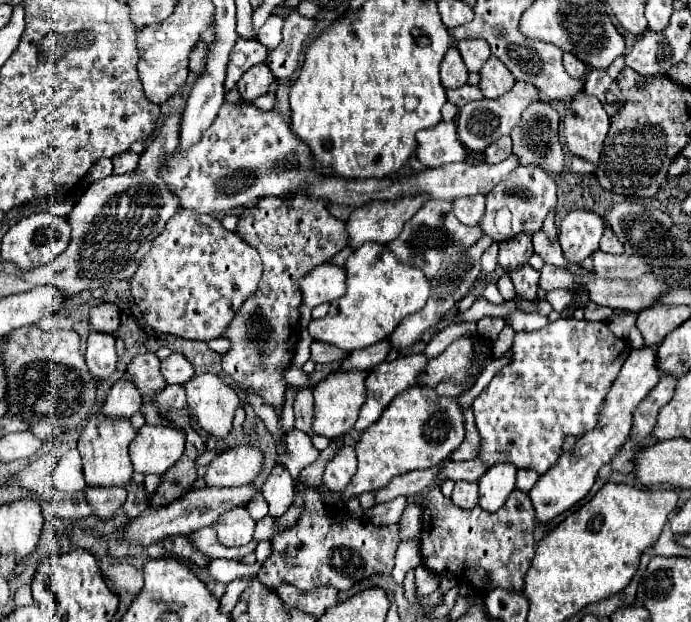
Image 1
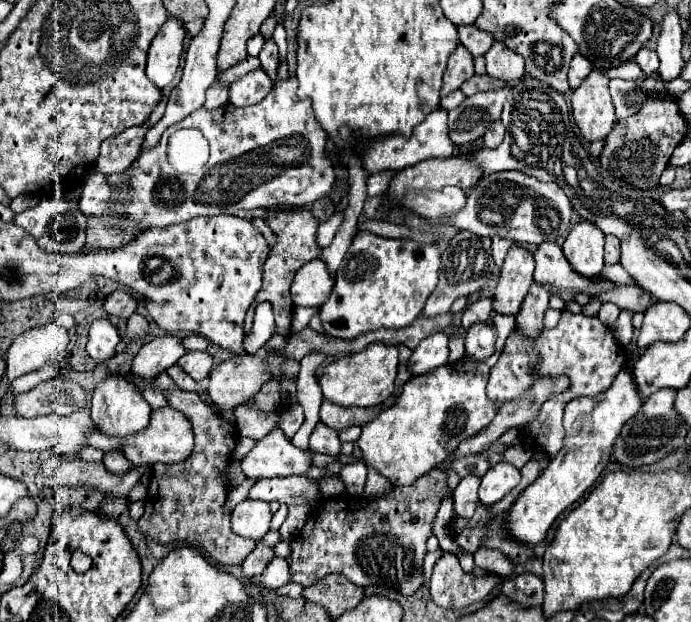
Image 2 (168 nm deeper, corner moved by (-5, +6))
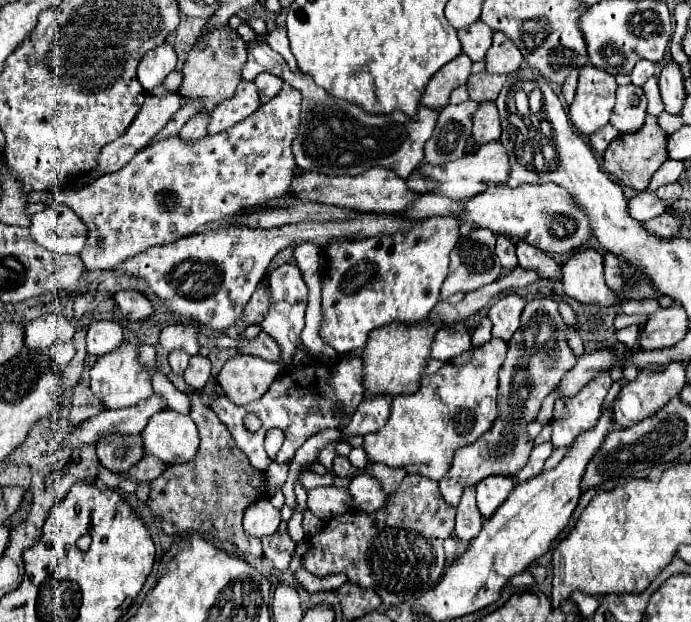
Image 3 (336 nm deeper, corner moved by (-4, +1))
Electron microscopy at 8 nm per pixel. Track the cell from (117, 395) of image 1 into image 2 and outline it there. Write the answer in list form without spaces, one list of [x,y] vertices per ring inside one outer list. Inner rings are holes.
[[[169,333],[159,335],[141,347],[139,355],[133,359],[131,373],[141,379],[157,377],[157,373],[163,373],[167,367],[177,363],[185,353],[187,349],[183,347],[181,337]]]

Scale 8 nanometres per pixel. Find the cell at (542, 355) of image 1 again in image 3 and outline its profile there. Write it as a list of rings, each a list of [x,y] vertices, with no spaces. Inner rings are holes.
[[[598,370],[596,376],[576,396],[568,398],[564,406],[554,410],[554,416],[550,420],[554,448],[570,446],[580,430],[590,430],[596,424],[610,386],[610,372]]]

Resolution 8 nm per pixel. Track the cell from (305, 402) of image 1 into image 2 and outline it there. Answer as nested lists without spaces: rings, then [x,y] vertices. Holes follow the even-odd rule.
[[[317,423],[317,427],[313,429],[313,435],[309,439],[309,449],[315,451],[315,453],[325,453],[325,455],[331,455],[331,457],[339,459],[341,441],[337,437],[337,431],[329,429],[323,423]]]

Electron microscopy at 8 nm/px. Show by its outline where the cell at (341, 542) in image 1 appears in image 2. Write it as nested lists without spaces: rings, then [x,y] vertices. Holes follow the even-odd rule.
[[[437,469],[409,487],[393,487],[377,501],[359,497],[327,499],[291,541],[293,551],[287,561],[293,581],[309,587],[325,575],[341,573],[359,587],[381,585],[401,595],[417,593],[423,587],[427,539],[433,535],[439,505],[447,497],[453,497],[453,491],[447,489],[447,471]]]

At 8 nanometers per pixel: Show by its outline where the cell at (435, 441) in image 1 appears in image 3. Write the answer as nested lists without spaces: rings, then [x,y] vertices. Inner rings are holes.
[[[492,338],[482,348],[472,348],[452,362],[446,362],[436,374],[424,376],[414,394],[394,398],[386,426],[364,436],[362,448],[368,460],[390,468],[404,468],[408,474],[420,474],[436,482],[444,478],[454,452],[474,444],[496,420],[498,370],[504,358],[506,342]]]

